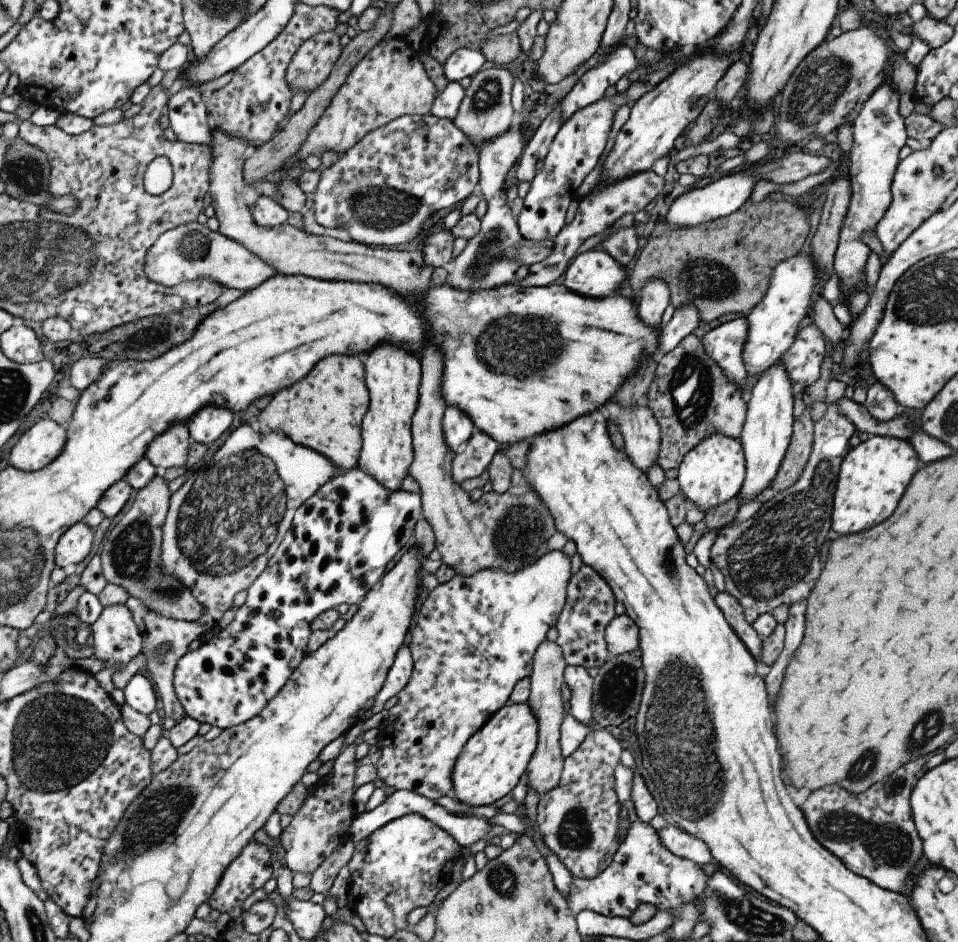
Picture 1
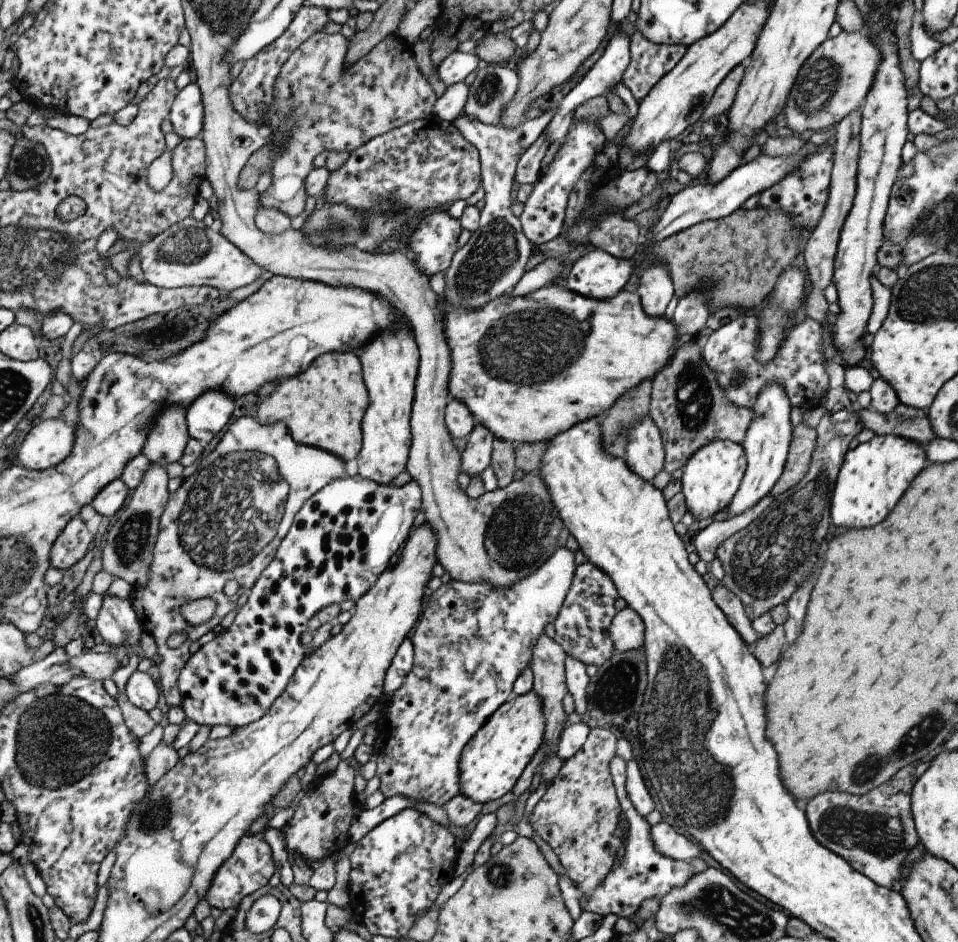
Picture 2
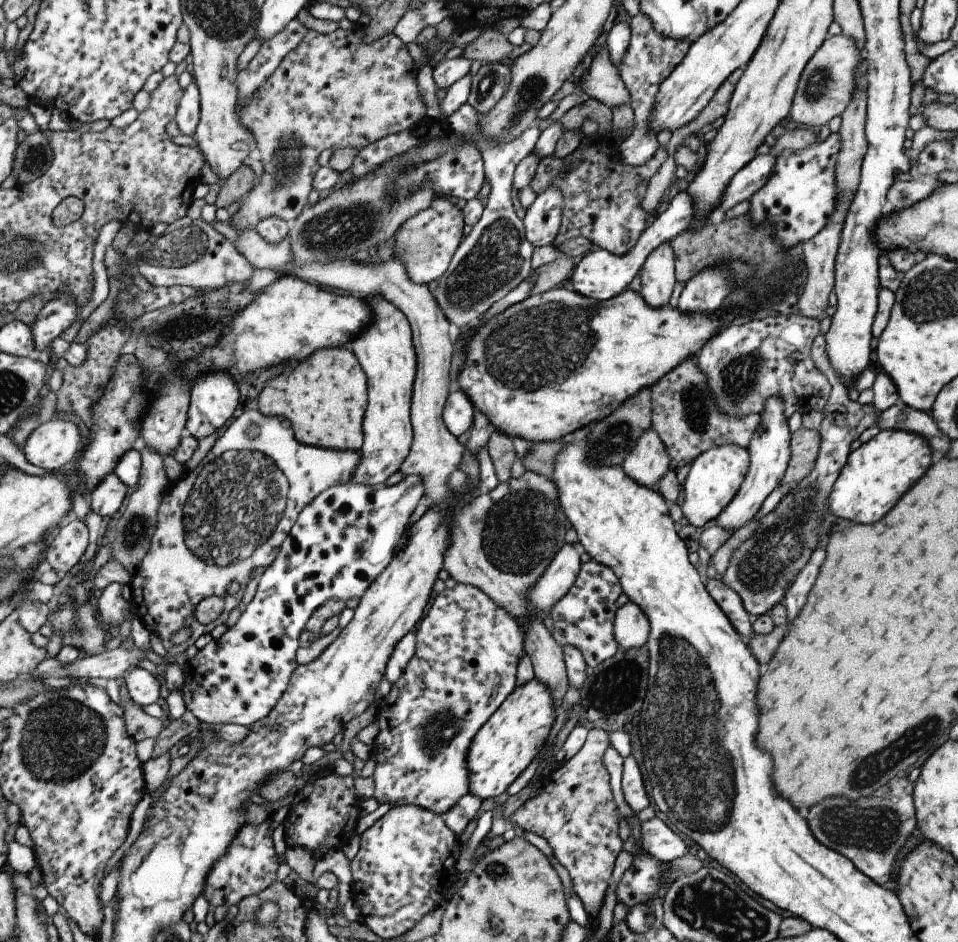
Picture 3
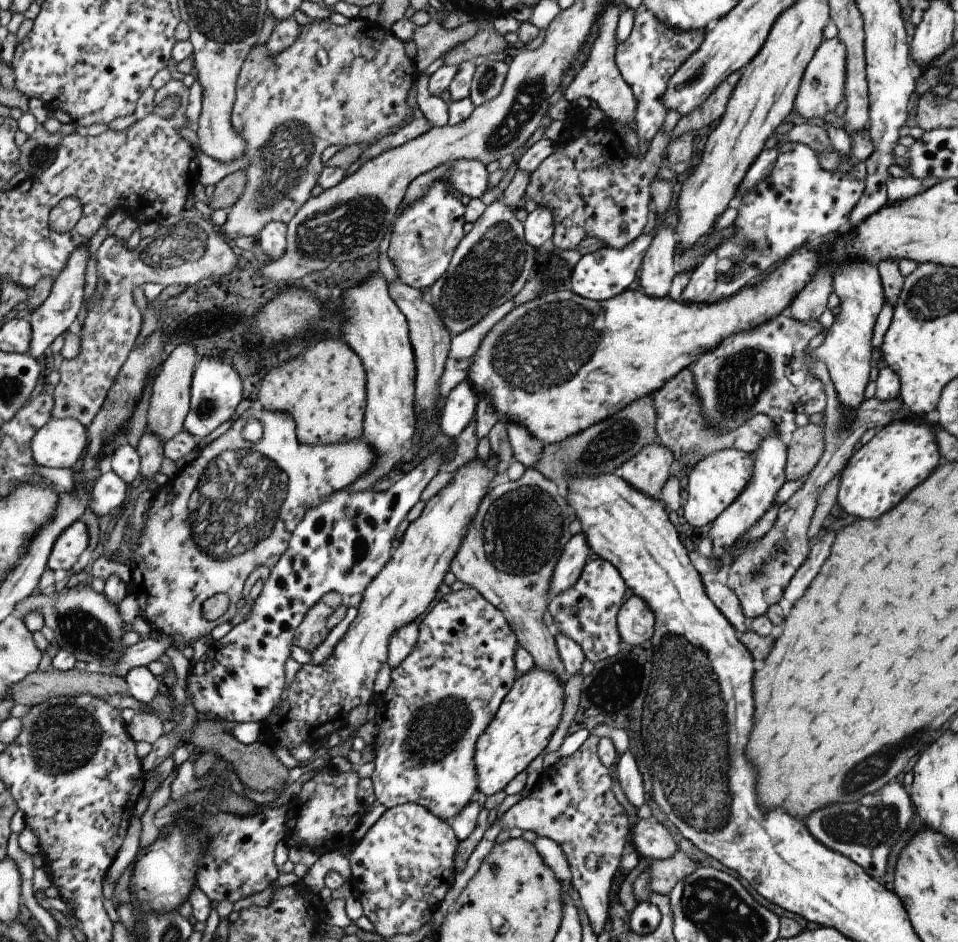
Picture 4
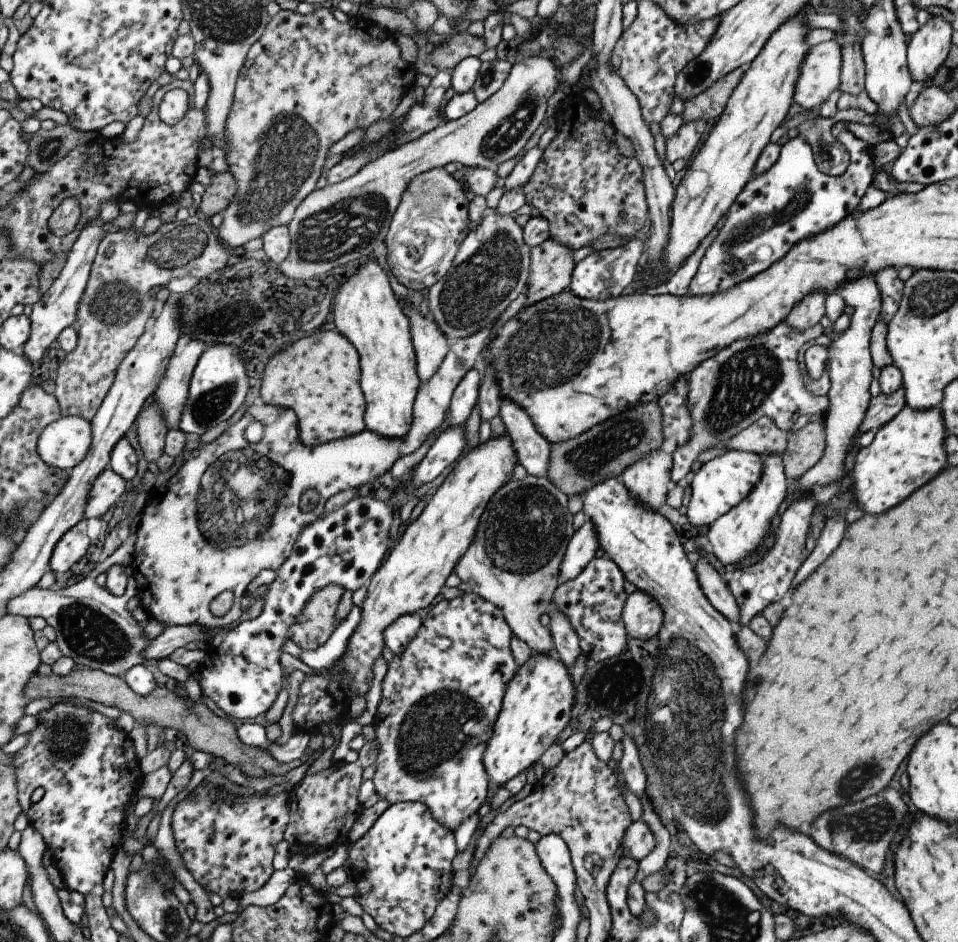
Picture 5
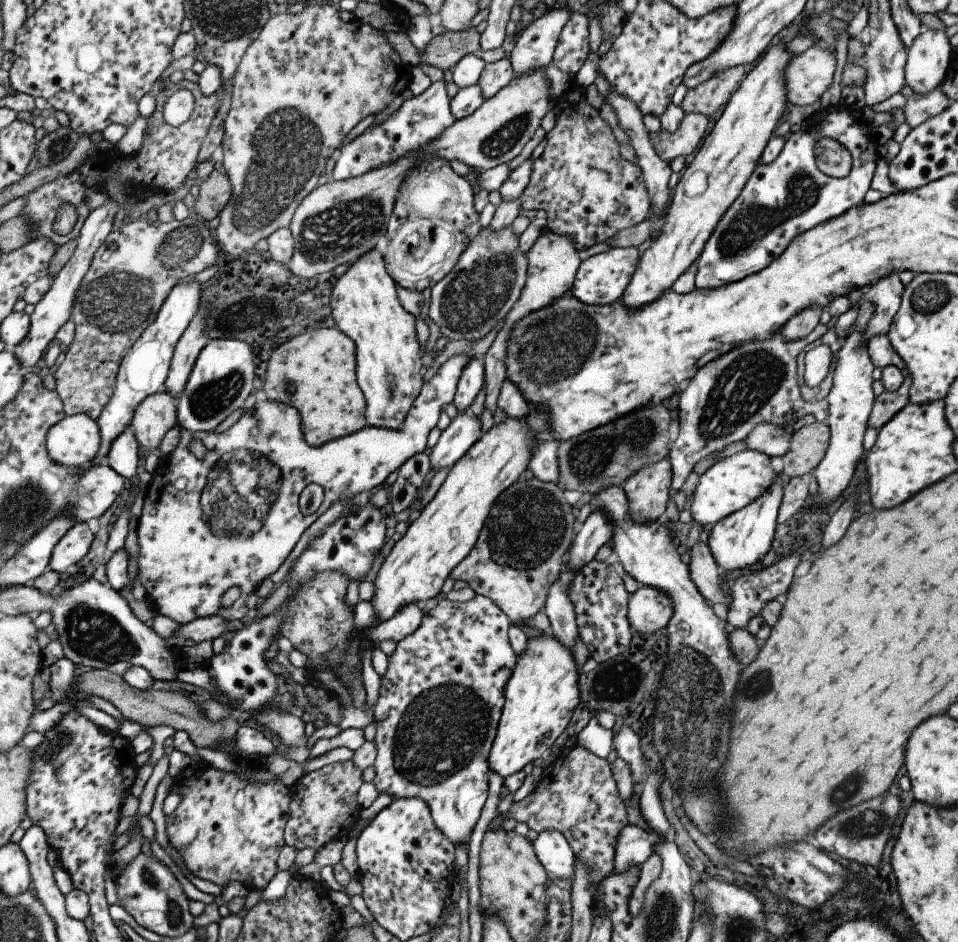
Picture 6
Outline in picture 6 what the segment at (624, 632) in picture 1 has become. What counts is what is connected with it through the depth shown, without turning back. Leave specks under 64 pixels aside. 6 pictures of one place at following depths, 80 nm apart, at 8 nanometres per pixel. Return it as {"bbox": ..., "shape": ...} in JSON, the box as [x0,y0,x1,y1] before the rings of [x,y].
{"bbox":[626,586,673,634],"shape":[[[640,586],[627,598],[626,618],[639,634],[654,634],[667,625],[673,614],[669,596],[657,588]]]}

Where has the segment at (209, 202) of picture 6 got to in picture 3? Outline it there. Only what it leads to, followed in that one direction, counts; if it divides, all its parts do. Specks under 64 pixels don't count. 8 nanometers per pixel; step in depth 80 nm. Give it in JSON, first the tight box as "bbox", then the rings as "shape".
{"bbox":[215,165,255,208],"shape":[[[245,165],[239,166],[227,182],[220,185],[219,193],[215,198],[215,207],[230,208],[237,200],[241,200],[253,188],[255,182],[254,173]]]}

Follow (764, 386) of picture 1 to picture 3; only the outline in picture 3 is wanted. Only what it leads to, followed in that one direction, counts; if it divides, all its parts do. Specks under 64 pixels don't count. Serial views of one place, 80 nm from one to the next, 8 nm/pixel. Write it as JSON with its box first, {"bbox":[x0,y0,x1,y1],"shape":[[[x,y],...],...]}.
{"bbox":[716,394,790,531],"shape":[[[771,394],[765,400],[763,410],[759,412],[759,424],[757,426],[755,434],[749,438],[749,444],[747,444],[746,450],[749,458],[747,473],[739,489],[735,492],[735,497],[731,498],[731,502],[716,517],[716,526],[719,526],[719,528],[735,531],[749,523],[751,518],[755,516],[755,512],[759,510],[761,502],[767,498],[767,494],[770,494],[771,490],[780,485],[781,478],[784,476],[790,454],[790,432],[787,419],[783,414],[783,402],[775,394]]]}

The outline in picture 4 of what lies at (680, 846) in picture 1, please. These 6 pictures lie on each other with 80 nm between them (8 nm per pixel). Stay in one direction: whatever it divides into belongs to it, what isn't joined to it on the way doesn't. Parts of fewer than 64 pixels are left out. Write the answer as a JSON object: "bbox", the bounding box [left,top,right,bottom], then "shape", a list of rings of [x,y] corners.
{"bbox":[630,816,678,860],"shape":[[[652,816],[635,822],[630,831],[630,844],[639,857],[653,860],[667,859],[678,850],[663,825]]]}

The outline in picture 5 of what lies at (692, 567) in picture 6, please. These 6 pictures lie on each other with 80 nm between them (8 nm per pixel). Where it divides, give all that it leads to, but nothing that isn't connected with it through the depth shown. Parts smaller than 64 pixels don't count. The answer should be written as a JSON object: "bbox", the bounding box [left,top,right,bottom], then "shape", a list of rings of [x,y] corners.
{"bbox":[693,556,739,622],"shape":[[[699,556],[693,568],[705,599],[727,620],[739,622],[739,608],[726,584],[706,558]]]}

